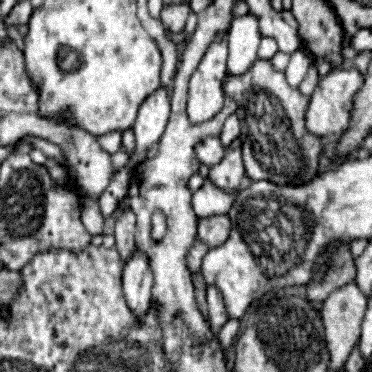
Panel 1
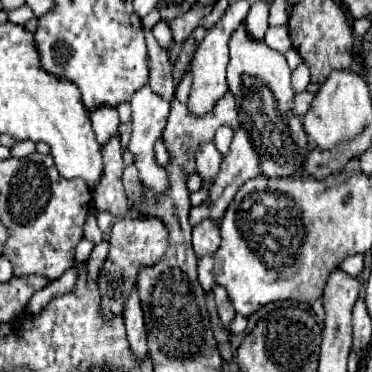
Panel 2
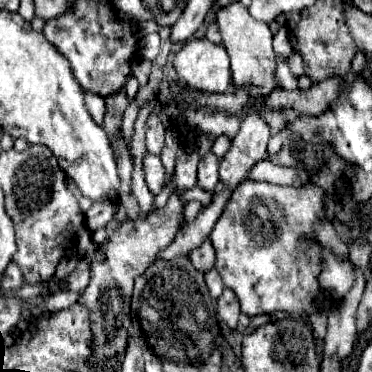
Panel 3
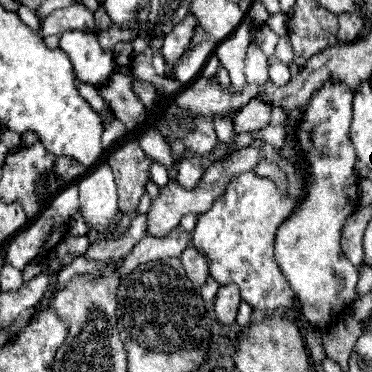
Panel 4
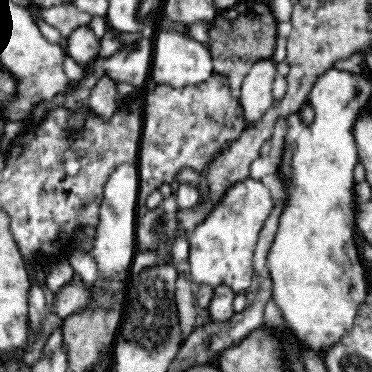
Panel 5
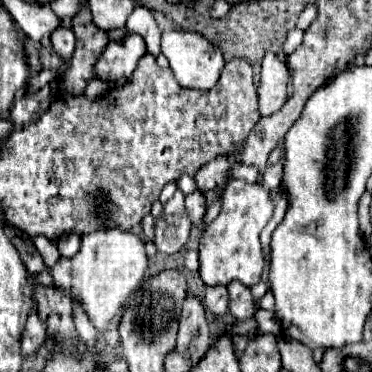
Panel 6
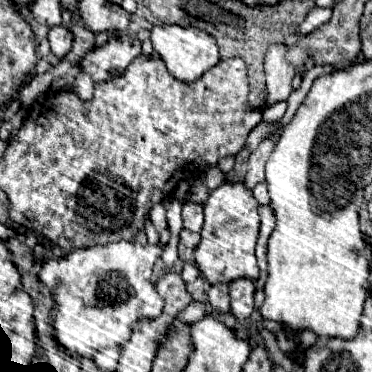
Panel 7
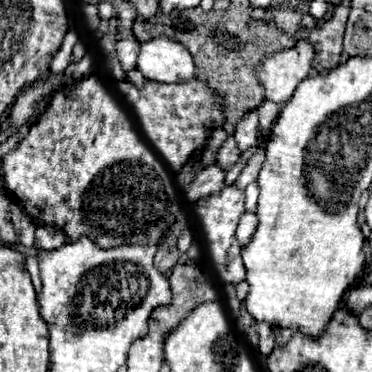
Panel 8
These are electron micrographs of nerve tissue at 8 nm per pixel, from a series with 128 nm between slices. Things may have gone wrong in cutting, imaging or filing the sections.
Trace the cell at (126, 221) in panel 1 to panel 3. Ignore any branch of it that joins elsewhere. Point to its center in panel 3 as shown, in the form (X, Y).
(135, 245)

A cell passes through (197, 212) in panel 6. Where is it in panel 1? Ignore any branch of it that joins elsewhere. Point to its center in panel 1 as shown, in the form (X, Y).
(209, 151)

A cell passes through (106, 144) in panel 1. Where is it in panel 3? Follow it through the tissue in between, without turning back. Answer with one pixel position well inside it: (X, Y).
(95, 105)

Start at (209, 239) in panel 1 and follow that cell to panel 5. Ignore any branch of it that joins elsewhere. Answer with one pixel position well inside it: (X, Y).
(184, 296)

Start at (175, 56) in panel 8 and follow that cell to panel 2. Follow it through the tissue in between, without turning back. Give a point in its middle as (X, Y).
(209, 65)

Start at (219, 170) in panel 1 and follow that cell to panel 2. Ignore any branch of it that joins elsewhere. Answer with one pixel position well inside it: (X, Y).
(241, 165)

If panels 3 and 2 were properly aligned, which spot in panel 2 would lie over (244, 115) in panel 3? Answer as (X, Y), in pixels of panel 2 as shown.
(244, 115)

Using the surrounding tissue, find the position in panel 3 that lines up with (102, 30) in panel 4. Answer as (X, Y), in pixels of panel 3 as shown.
(92, 22)

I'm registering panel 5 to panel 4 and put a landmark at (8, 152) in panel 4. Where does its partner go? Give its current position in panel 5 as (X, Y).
(10, 146)

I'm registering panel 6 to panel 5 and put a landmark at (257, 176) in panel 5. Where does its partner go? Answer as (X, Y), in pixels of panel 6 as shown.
(267, 177)

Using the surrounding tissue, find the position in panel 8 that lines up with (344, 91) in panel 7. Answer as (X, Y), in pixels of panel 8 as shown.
(335, 96)

